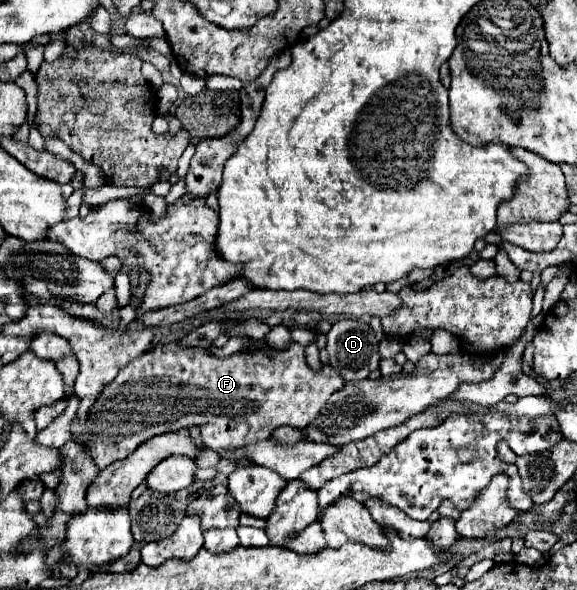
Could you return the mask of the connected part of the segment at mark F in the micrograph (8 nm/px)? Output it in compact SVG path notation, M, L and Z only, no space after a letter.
M176 343L158 345L146 351L142 357L130 361L130 365L126 365L118 377L106 385L106 389L102 389L90 407L90 417L86 417L86 421L74 419L70 433L76 441L88 447L96 469L104 469L114 461L126 459L138 445L160 433L196 427L202 435L204 447L222 455L258 441L266 441L270 439L272 431L282 425L302 429L314 421L328 397L344 387L344 379L330 365L324 365L320 371L312 371L304 359L304 347L298 343L286 351L278 351L278 355L282 359L280 363L276 363L272 357L268 359L264 349L252 353L234 353L226 359L220 359L206 353L202 347L184 349Z

